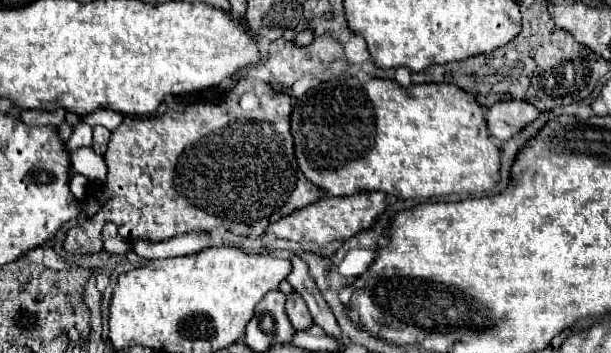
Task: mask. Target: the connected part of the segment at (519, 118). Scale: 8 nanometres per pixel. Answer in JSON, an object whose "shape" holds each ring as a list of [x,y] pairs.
{"shape":[[[504,101],[494,103],[486,111],[486,123],[492,137],[498,141],[510,139],[516,131],[520,131],[528,121],[538,117],[538,109],[534,105],[528,105],[526,101]]]}

